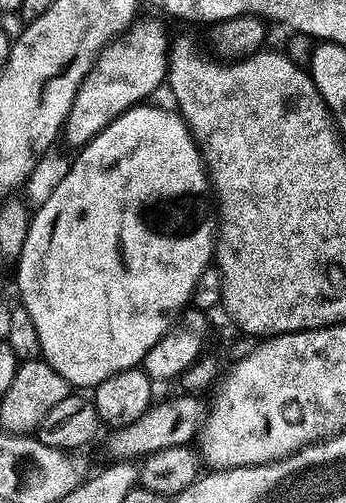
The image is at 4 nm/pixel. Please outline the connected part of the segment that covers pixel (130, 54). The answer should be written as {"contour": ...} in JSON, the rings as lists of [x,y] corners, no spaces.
{"contour":[[[142,20],[136,21],[131,29],[124,30],[95,57],[95,65],[83,77],[75,93],[73,104],[63,122],[62,141],[74,148],[82,148],[93,141],[114,118],[130,106],[147,100],[160,85],[164,85],[167,72],[169,40],[155,26]]]}

